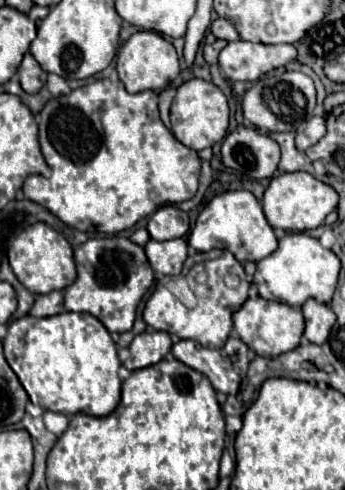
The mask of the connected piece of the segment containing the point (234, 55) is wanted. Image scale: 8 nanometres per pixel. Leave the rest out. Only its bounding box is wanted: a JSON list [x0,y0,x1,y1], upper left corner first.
[218,40,296,80]

